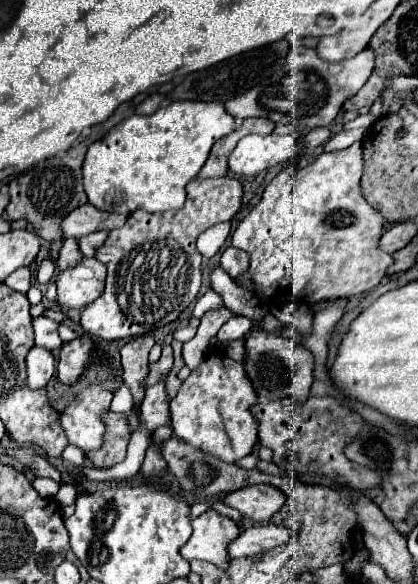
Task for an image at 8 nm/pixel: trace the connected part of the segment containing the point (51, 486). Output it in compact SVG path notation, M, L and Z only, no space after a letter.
M37 478L37 480L33 480L33 484L35 484L35 490L41 496L55 496L57 490L59 490L59 486L61 486L59 482L55 482L51 478Z

